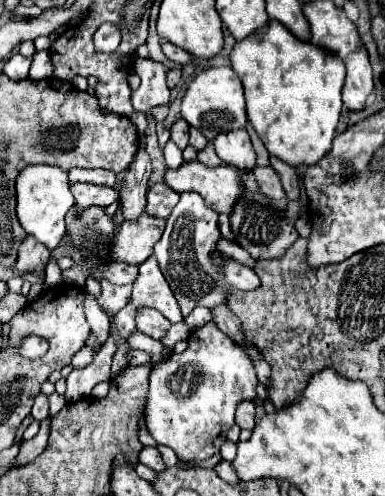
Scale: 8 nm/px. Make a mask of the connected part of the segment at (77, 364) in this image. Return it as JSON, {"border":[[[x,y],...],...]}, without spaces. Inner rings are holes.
{"border":[[[84,346],[84,348],[72,358],[72,366],[74,366],[74,368],[84,368],[84,366],[92,364],[96,352],[98,352],[98,346],[96,346],[96,348],[92,348],[92,346]]]}

